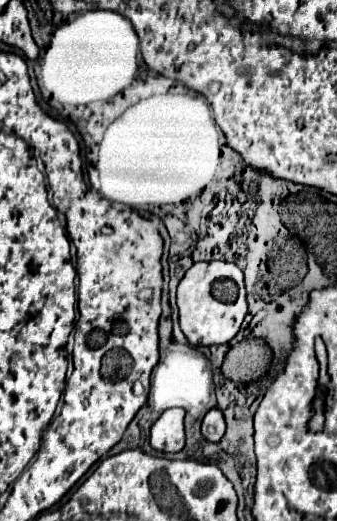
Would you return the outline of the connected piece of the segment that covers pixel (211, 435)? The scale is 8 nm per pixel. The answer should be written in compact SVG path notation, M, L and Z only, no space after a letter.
M218 409L214 411L208 411L204 421L202 421L202 435L206 441L210 443L220 443L220 439L224 437L224 431L226 431L226 425L224 425L224 417Z

